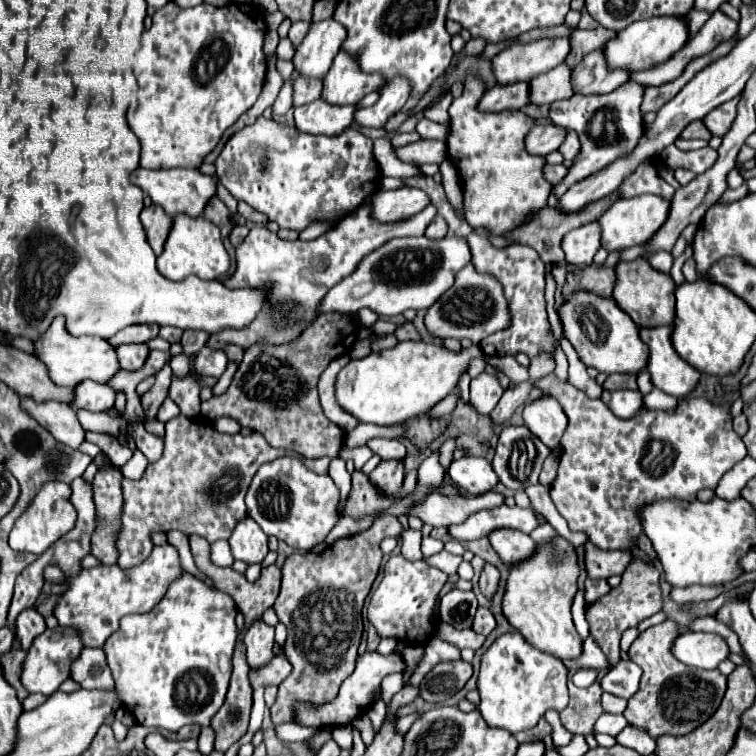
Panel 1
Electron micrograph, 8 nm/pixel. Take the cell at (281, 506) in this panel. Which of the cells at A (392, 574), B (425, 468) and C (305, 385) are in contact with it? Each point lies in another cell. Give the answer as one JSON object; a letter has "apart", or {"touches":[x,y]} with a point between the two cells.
{"A":"apart","B":"apart","C":{"touches":[293,454]}}

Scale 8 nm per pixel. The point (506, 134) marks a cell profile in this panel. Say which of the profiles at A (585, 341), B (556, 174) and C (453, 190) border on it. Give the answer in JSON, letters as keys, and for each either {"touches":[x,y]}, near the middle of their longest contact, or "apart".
{"A":"apart","B":{"touches":[543,175]},"C":{"touches":[459,180]}}

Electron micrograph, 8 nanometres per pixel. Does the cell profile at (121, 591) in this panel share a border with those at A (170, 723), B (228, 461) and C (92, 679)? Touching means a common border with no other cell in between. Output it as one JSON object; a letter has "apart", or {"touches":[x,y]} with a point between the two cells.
{"A":{"touches":[141,612]},"B":{"touches":[136,564]},"C":{"touches":[93,647]}}

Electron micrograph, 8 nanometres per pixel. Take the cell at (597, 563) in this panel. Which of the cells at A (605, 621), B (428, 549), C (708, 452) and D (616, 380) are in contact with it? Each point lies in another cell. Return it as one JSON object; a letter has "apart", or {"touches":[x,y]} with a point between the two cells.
{"A":{"touches":[627,565]},"B":"apart","C":{"touches":[607,550]},"D":"apart"}

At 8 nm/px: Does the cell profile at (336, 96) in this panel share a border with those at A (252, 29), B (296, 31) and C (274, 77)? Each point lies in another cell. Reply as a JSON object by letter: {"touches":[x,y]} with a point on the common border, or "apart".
{"A":"apart","B":"apart","C":"apart"}

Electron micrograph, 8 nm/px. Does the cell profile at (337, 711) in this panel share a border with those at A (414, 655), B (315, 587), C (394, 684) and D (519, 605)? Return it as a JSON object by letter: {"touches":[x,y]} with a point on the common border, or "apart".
{"A":{"touches":[404,659]},"B":{"touches":[327,701]},"C":{"touches":[384,678]},"D":"apart"}

